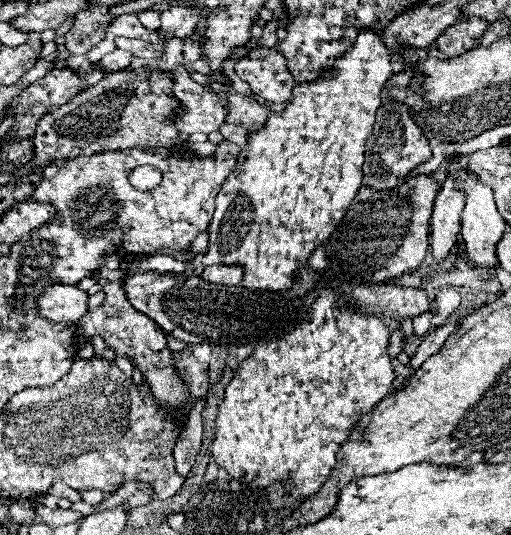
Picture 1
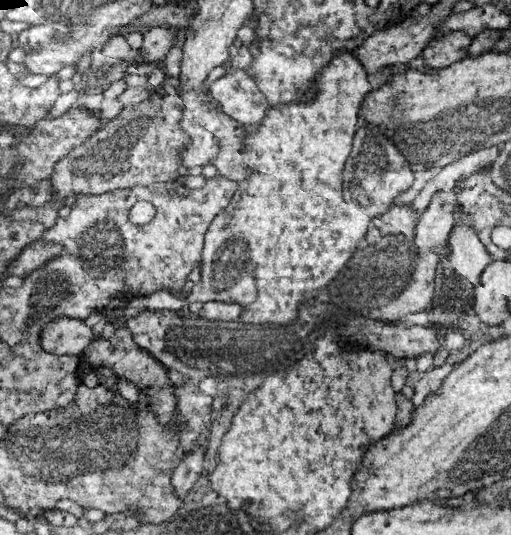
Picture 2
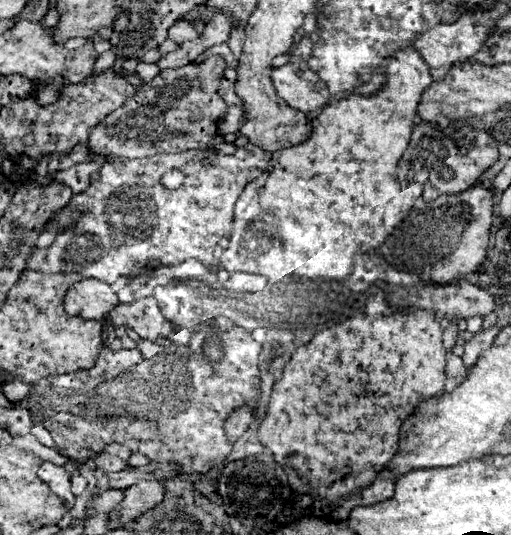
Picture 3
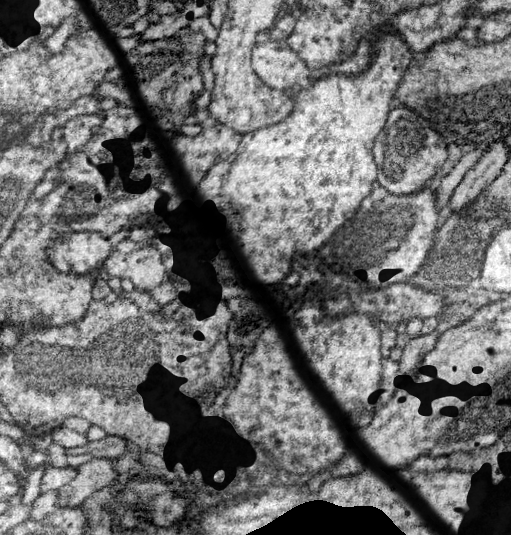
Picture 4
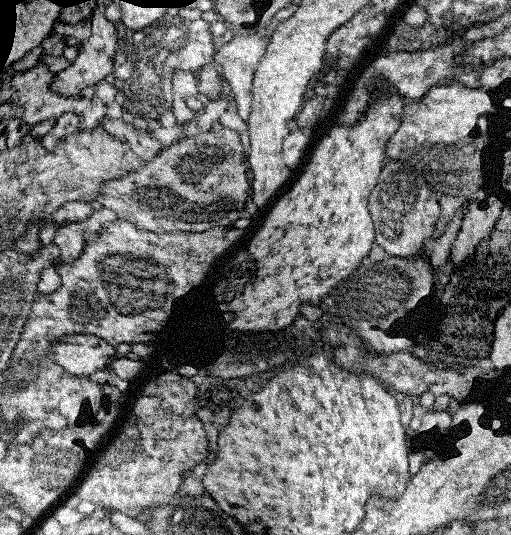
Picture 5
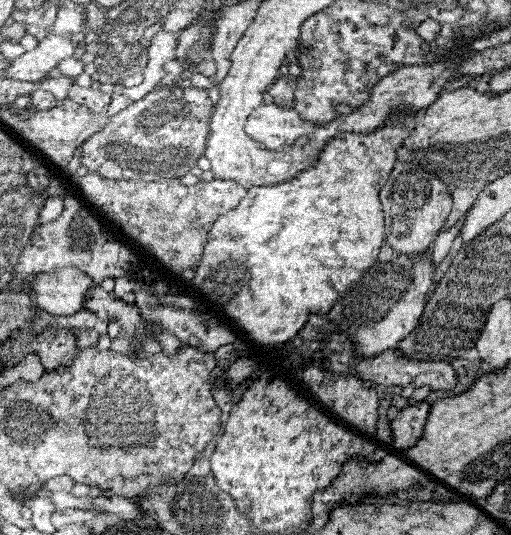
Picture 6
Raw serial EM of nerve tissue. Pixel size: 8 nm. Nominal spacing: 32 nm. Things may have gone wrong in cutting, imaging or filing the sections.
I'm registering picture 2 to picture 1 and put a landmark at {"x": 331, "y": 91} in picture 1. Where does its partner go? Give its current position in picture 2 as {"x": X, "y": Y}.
{"x": 306, "y": 110}

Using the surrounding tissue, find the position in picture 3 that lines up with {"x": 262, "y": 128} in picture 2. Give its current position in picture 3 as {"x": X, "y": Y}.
{"x": 323, "y": 115}

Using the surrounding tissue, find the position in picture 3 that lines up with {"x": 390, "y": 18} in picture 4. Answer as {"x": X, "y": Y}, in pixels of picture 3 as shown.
{"x": 407, "y": 40}

